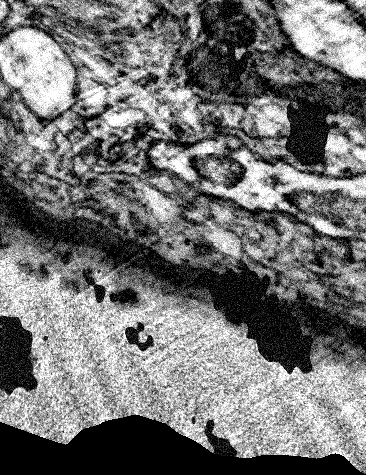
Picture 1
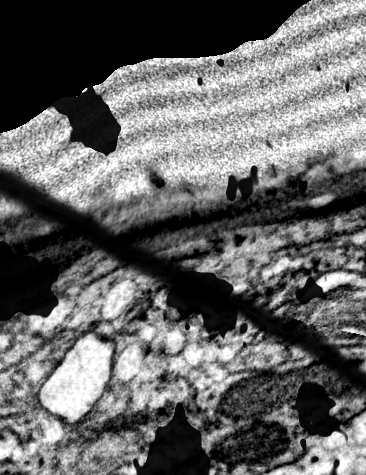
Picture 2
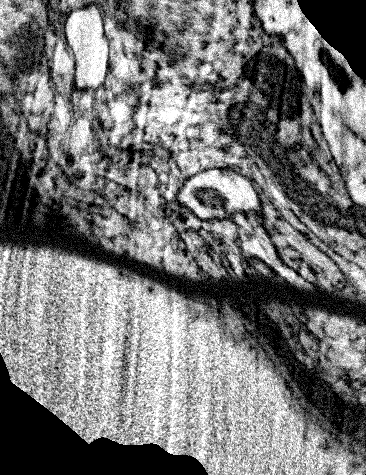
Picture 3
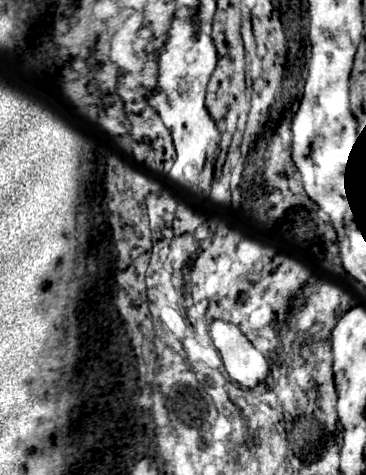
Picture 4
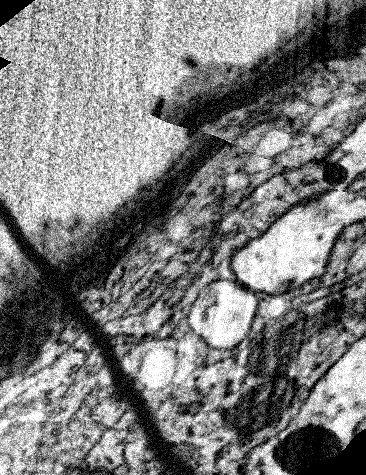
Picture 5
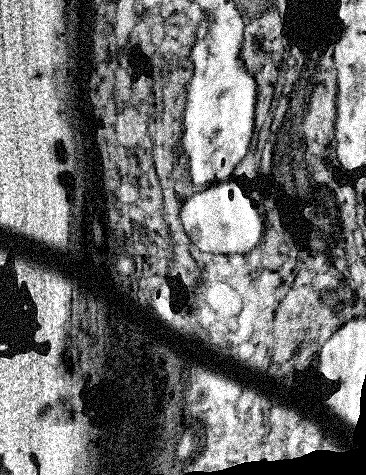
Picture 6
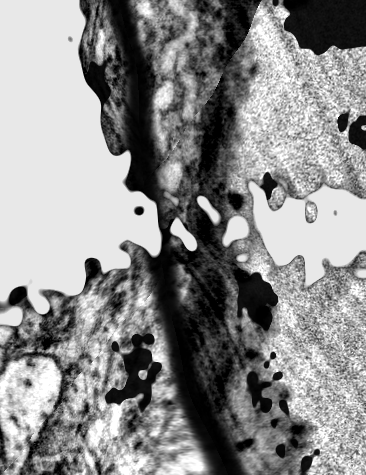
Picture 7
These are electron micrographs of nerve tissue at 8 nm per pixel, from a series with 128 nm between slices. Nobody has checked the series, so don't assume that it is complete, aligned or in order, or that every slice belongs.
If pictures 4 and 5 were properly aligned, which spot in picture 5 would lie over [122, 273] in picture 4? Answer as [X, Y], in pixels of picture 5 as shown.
[84, 288]

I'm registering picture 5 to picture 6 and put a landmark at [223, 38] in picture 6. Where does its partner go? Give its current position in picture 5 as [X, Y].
[360, 207]

